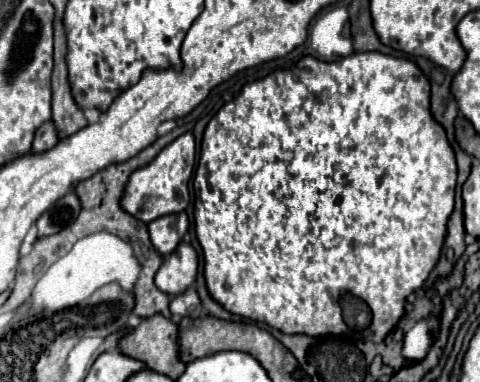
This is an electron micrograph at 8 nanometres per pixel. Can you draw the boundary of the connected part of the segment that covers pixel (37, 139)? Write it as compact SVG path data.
M48 120L36 130L36 136L34 136L34 142L32 142L32 152L50 150L52 146L56 146L56 142L58 142L56 126L52 124L52 120Z

